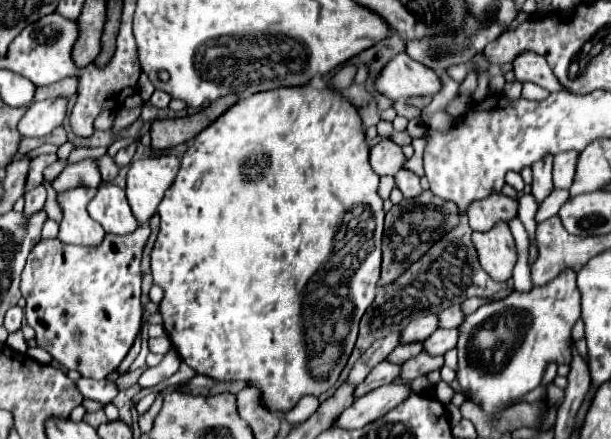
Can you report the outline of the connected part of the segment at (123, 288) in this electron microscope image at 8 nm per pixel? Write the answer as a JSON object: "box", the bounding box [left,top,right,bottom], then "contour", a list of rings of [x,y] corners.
{"box":[22,225,150,379],"contour":[[[140,225],[130,235],[106,235],[98,247],[66,245],[60,239],[40,241],[28,255],[26,267],[22,271],[22,297],[26,299],[26,319],[36,331],[36,343],[44,351],[50,351],[52,359],[60,361],[66,369],[76,369],[82,377],[104,379],[118,369],[126,353],[130,351],[140,327],[142,327],[142,307],[140,307],[140,285],[142,285],[142,251],[150,237],[148,225]]]}

